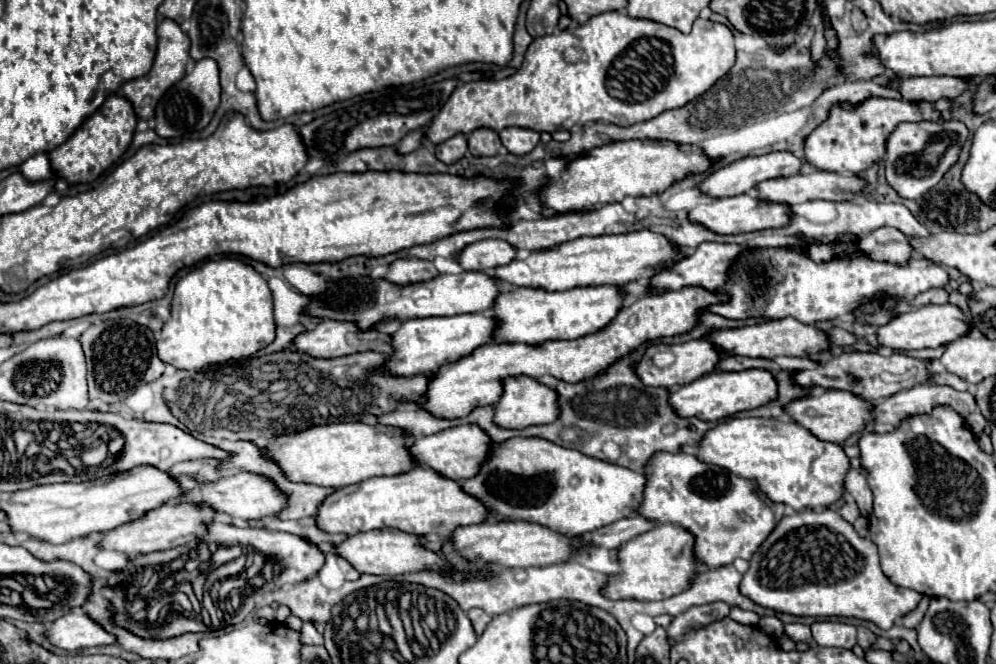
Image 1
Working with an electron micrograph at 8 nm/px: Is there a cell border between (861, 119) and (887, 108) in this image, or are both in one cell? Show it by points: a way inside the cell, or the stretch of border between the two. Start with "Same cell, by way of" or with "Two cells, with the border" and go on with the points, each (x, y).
Same cell, by way of (874, 107)

